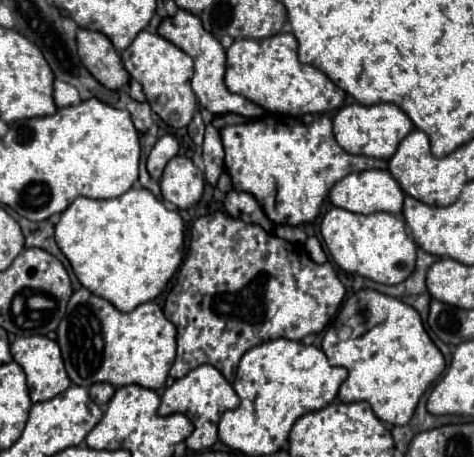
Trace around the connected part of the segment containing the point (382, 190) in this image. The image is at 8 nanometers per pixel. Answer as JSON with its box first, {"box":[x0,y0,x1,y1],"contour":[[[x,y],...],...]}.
{"box":[329,170,405,214],"contour":[[[363,170],[347,174],[331,188],[329,194],[333,206],[357,214],[401,214],[403,198],[405,194],[389,170]]]}

